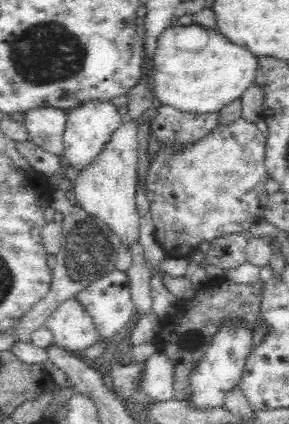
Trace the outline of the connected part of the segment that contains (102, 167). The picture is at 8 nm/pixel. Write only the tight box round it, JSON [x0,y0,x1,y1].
[73,120,139,247]

